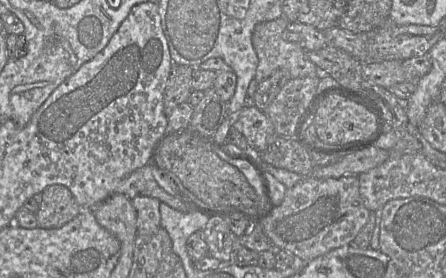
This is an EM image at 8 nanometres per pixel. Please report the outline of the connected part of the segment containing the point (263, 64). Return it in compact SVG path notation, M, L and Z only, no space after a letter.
M281 16L278 19L257 24L252 34L252 45L258 57L255 80L259 83L269 77L275 70L288 71L291 78L323 76L320 69L305 54L305 49L298 43L284 40L284 32L289 21Z

